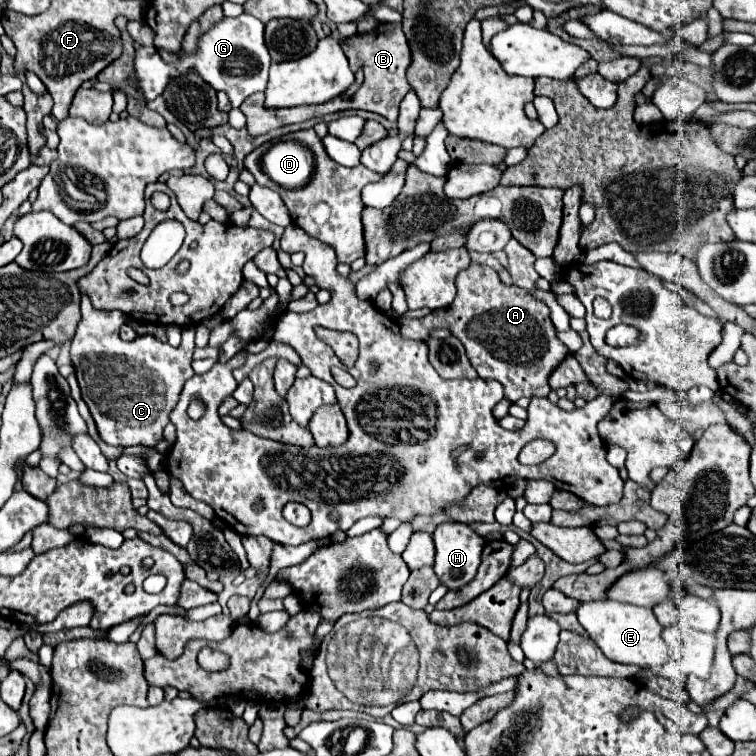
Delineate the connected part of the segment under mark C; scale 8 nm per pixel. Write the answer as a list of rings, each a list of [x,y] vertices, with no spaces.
[[[82,292],[82,322],[78,324],[76,336],[72,338],[70,346],[70,358],[76,370],[76,380],[82,392],[82,400],[88,404],[90,414],[96,422],[100,438],[110,446],[154,446],[162,440],[164,426],[170,422],[170,410],[178,404],[178,396],[182,392],[182,386],[188,378],[194,376],[192,370],[192,354],[195,350],[195,327],[188,326],[182,331],[180,348],[172,348],[170,344],[164,344],[156,340],[154,336],[138,336],[132,342],[124,342],[118,336],[118,328],[125,323],[127,316],[118,311],[96,310],[90,302],[90,298]]]

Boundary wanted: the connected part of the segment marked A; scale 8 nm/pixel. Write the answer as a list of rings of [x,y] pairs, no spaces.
[[[472,262],[466,272],[456,276],[456,288],[458,296],[450,308],[436,310],[418,320],[402,318],[402,336],[426,340],[432,328],[448,328],[466,346],[468,360],[478,376],[502,384],[506,400],[516,402],[522,396],[548,396],[548,376],[568,354],[568,348],[556,338],[550,308],[542,300],[536,300],[528,290],[502,284],[496,270],[478,262]]]

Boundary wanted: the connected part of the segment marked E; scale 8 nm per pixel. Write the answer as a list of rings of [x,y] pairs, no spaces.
[[[616,600],[582,602],[576,610],[576,618],[590,638],[598,644],[606,658],[618,664],[634,664],[640,668],[658,668],[668,660],[668,648],[660,636],[662,626],[658,624],[650,608],[640,608],[634,604],[622,604]]]

